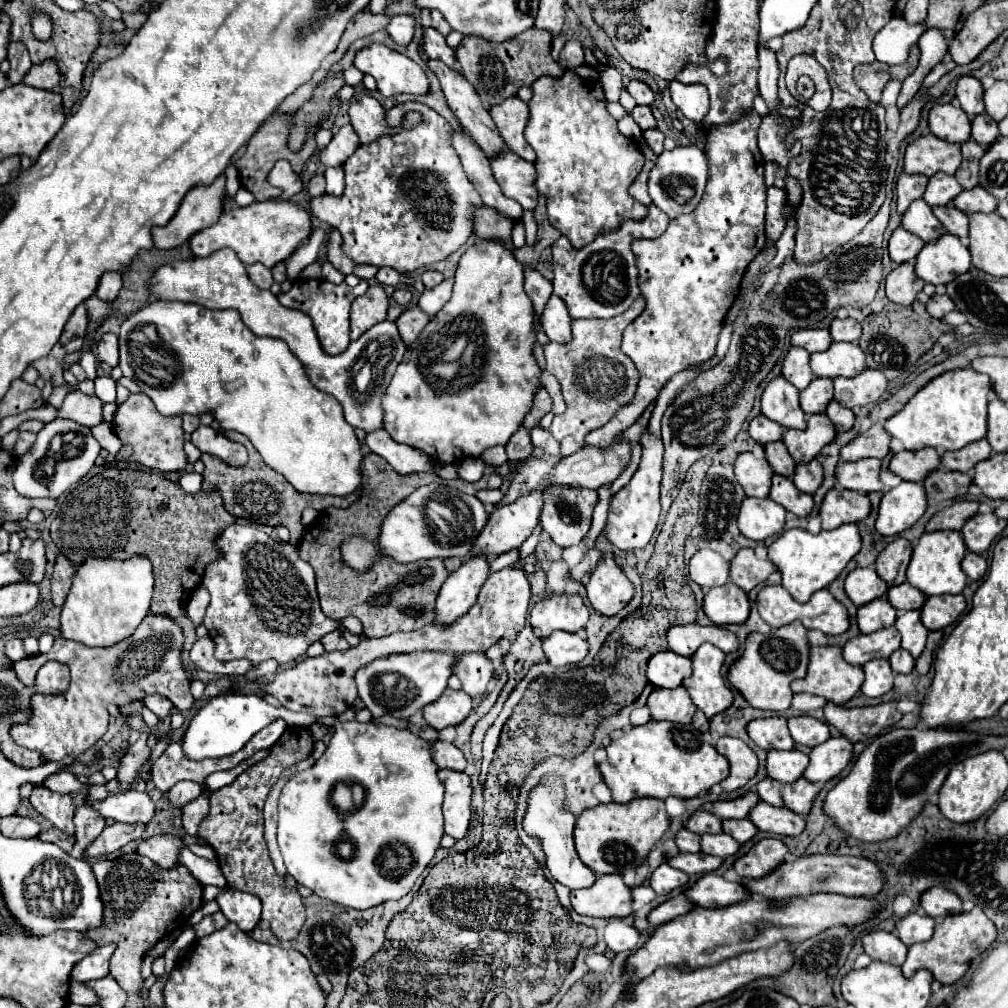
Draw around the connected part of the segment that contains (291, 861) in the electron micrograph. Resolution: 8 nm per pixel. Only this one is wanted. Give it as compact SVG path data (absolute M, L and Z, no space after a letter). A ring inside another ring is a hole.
M349 721L333 723L333 737L317 763L291 777L281 793L279 799L279 849L285 859L287 873L299 883L309 887L315 895L331 899L335 903L341 903L345 907L353 909L369 909L373 905L379 905L389 899L401 899L409 893L417 877L423 873L423 869L433 859L439 841L443 837L443 783L437 779L437 765L431 759L429 743L421 737L413 735L409 729L395 729L385 725L373 725L373 723L359 723ZM335 783L359 783L365 791L365 801L355 813L339 813L335 805L331 803L331 791ZM347 841L353 845L353 857L347 861L337 853L337 843ZM389 845L405 845L411 851L413 863L401 877L385 877L379 873L379 867L375 865L375 859L381 855L381 851Z

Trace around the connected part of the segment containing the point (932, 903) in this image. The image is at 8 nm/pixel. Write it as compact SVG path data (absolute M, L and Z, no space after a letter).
M943 887L927 889L921 895L919 905L929 917L943 917L943 915L961 913L961 899Z

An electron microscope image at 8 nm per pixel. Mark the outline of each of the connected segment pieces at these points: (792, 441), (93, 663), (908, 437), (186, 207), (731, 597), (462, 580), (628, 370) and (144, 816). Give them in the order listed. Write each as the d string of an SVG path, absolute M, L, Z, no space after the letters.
M815 413L807 417L805 429L785 429L783 443L789 455L797 463L811 461L829 441L835 437L835 427L827 421L825 413Z
M149 613L131 637L111 647L91 649L83 643L57 637L49 653L35 657L31 655L13 663L13 671L23 685L33 687L37 669L43 663L55 659L71 669L69 691L55 697L35 693L31 697L31 717L21 725L11 725L11 737L17 745L39 751L45 761L61 761L67 755L77 757L79 753L91 749L97 739L103 737L109 725L109 705L123 707L149 695L161 693L163 697L171 699L179 711L191 709L195 699L191 695L191 679L181 659L185 641L183 637L183 629L171 617L155 613Z
M969 367L947 371L921 387L907 405L885 421L885 431L897 437L905 449L917 451L935 447L937 451L955 451L971 441L979 441L987 433L987 403L991 381L987 375Z
M221 175L219 181L215 181L215 185L209 185L207 189L199 185L199 189L187 193L175 217L165 227L151 229L155 249L179 247L187 243L197 231L211 227L219 219L219 213L223 211L221 205L223 197L225 197L225 175Z
M729 581L705 593L703 611L717 625L743 623L749 617L749 599L743 589Z
M473 555L463 565L449 573L447 581L443 583L437 603L435 603L435 615L437 623L449 625L451 621L457 621L461 615L469 611L469 607L477 601L479 589L489 577L489 563L487 557Z
M639 297L625 313L621 313L619 317L613 317L613 319L575 319L573 321L573 339L567 343L567 345L561 345L561 343L547 343L543 347L545 351L545 369L555 375L561 383L561 391L563 391L563 397L565 397L565 403L567 403L567 411L563 415L557 415L551 423L551 433L557 441L561 441L565 435L573 435L581 445L585 443L585 435L597 427L603 427L621 407L625 407L627 403L633 401L635 397L635 389L637 389L637 383L639 383L639 371L635 367L635 363L621 351L619 343L621 343L621 335L623 335L623 329L635 319L639 317L639 313L643 311L643 297Z
M133 789L109 795L103 801L85 801L85 805L93 807L101 817L123 823L149 823L155 813L155 803L151 797Z

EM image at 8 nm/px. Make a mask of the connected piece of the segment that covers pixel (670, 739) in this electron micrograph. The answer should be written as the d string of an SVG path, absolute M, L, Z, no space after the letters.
M649 721L645 725L631 727L629 731L623 731L619 739L613 739L605 747L605 751L607 759L599 763L599 771L603 775L603 781L611 789L615 803L627 803L637 797L657 797L657 799L697 797L701 791L709 791L711 785L723 781L729 773L729 761L703 739L703 733L699 733L693 725L683 725L683 723Z

